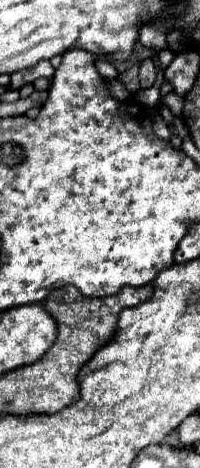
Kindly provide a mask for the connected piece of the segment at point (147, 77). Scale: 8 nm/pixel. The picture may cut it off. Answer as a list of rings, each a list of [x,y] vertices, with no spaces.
[[[150,58],[142,60],[138,78],[140,78],[140,86],[142,86],[142,88],[150,88],[150,86],[154,84],[154,80],[156,80],[156,68],[154,68],[154,64],[152,64]]]

